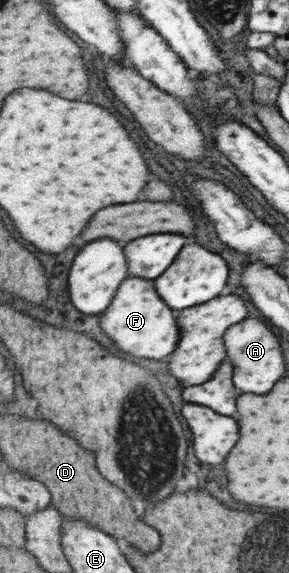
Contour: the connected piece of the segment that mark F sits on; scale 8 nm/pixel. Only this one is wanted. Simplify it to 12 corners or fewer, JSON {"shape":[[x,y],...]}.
{"shape":[[130,278],[102,318],[124,352],[166,358],[182,342],[156,280]]}

